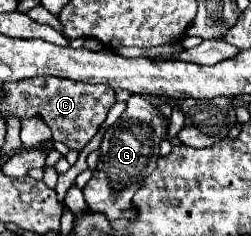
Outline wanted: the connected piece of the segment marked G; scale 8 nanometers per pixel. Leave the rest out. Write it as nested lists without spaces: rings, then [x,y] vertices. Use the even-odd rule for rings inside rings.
[[[130,96],[126,104],[128,106],[124,114],[104,134],[104,140],[100,146],[102,158],[94,170],[92,180],[82,190],[88,210],[102,212],[104,216],[108,216],[108,220],[136,218],[132,198],[136,194],[136,188],[140,188],[140,184],[144,182],[144,178],[154,172],[156,160],[160,156],[158,144],[166,138],[166,132],[168,132],[168,120],[146,98]]]

